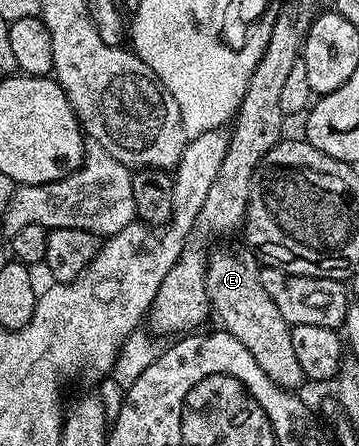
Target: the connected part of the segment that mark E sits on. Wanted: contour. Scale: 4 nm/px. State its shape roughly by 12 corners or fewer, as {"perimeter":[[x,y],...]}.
{"perimeter":[[214,249],[205,269],[225,333],[271,381],[307,379],[257,255]]}

